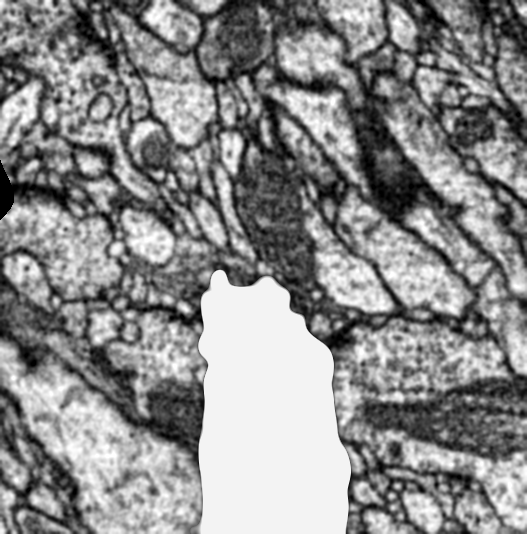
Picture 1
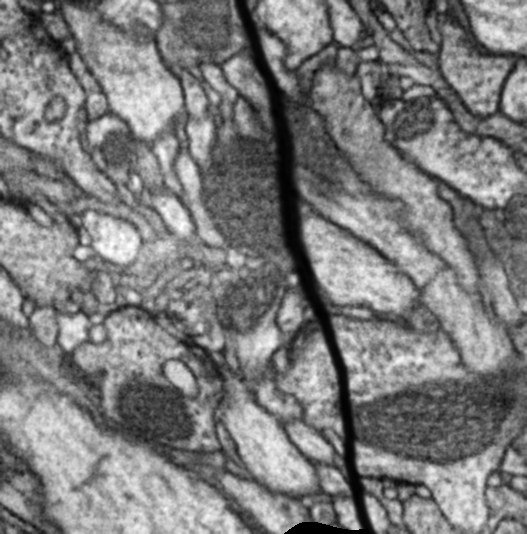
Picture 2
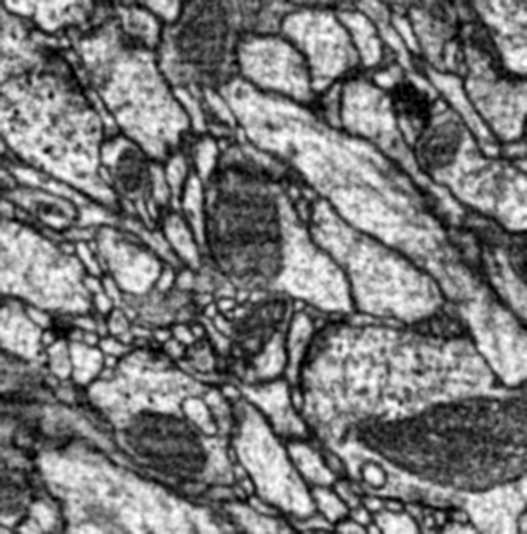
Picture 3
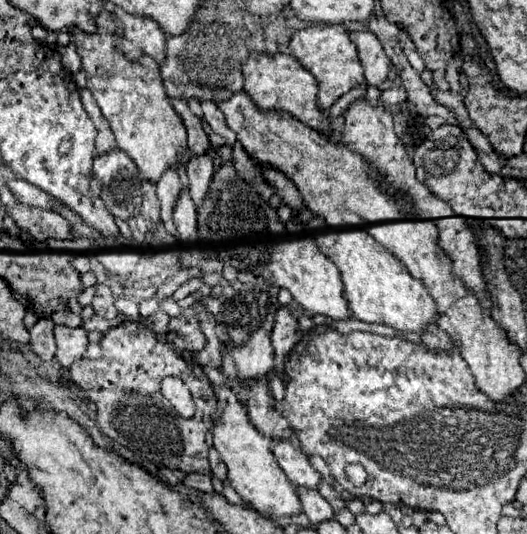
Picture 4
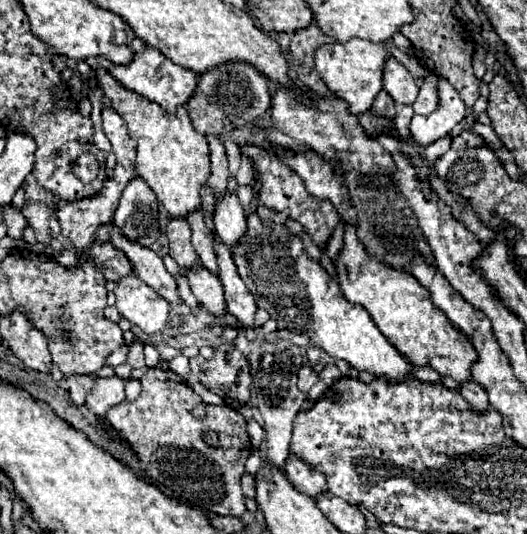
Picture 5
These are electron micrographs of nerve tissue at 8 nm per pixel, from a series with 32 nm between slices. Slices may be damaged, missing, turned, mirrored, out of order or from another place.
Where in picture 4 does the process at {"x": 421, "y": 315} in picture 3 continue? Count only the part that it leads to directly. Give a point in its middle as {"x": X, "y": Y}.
{"x": 380, "y": 290}

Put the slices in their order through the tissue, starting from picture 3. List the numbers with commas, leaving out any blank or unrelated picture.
3, 4, 2, 1, 5

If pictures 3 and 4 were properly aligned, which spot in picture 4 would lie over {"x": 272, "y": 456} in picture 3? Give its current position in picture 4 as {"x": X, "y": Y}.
{"x": 251, "y": 448}

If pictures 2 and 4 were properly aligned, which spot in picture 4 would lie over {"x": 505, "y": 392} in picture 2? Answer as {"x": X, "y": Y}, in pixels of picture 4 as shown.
{"x": 518, "y": 422}

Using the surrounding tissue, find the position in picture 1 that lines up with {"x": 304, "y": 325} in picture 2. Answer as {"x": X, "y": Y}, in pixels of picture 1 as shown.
{"x": 335, "y": 336}

